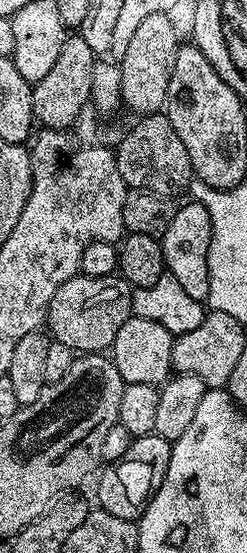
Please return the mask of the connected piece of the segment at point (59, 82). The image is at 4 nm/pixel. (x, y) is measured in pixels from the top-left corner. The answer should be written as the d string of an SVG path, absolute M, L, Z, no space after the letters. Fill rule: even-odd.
M70 35L64 40L54 68L32 87L32 116L43 128L61 131L73 128L79 112L91 102L91 76L97 60L97 53L90 51L86 39Z

